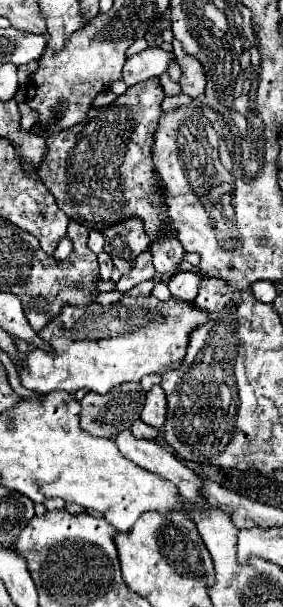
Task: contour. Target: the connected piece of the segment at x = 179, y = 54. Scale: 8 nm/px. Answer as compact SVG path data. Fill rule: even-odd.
M178 40L172 42L174 44L174 54L178 58L178 64L184 72L184 78L180 80L182 92L196 98L200 94L204 94L204 86L206 86L206 78L204 78L204 66L200 66L200 62L188 54L182 52L182 46Z

